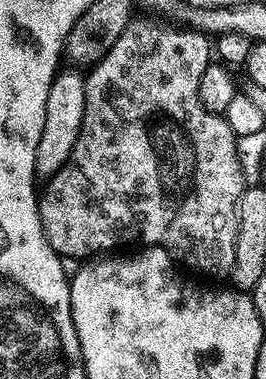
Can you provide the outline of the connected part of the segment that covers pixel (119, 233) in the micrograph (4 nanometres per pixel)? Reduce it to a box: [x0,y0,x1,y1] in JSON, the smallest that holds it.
[38,18,248,277]

